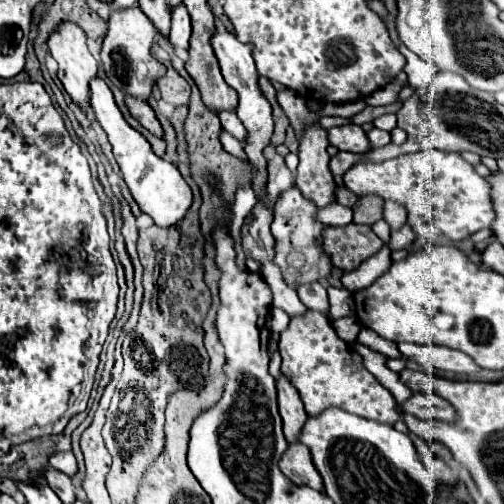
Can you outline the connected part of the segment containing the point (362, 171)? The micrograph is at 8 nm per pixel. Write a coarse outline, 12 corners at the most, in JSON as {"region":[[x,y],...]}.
{"region":[[459,153],[359,161],[359,197],[405,205],[461,241],[495,219],[489,183]]}

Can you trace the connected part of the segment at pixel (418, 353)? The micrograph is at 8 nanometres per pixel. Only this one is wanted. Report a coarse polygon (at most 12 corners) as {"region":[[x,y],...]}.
{"region":[[401,343],[399,351],[423,367],[477,373],[465,353],[439,345]]}

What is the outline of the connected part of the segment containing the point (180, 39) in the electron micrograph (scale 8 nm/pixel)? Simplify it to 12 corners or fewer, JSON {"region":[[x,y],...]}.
{"region":[[185,5],[171,13],[169,41],[187,49],[191,19]]}

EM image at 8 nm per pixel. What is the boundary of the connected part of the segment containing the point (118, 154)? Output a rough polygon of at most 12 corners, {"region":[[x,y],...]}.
{"region":[[91,79],[95,119],[129,193],[159,227],[181,221],[189,185]]}

